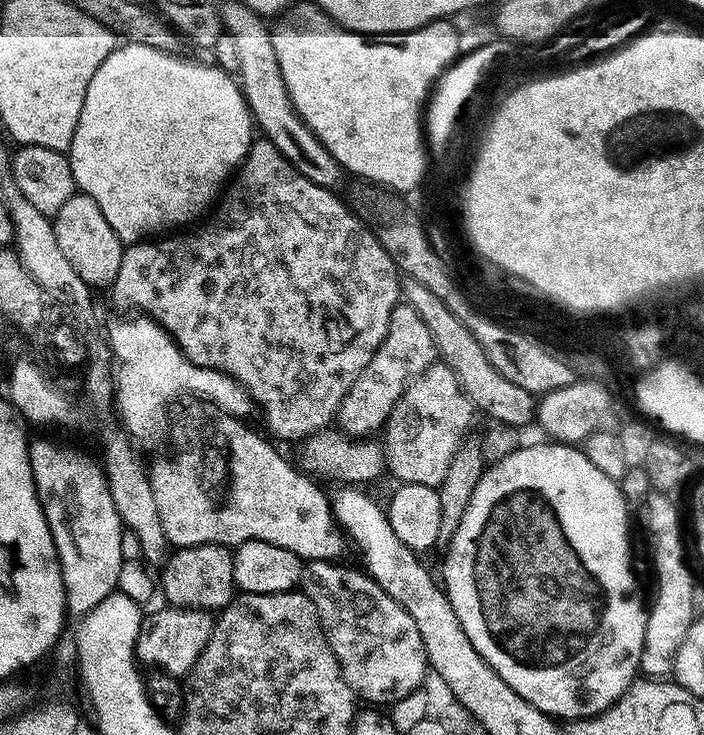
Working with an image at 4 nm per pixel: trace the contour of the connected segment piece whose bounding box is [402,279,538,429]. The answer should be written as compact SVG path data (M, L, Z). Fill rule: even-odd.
M405 279L402 284L402 300L418 312L418 318L422 318L422 322L426 322L436 343L439 359L454 370L454 374L460 379L460 385L464 387L464 393L472 402L473 409L480 411L481 408L489 416L489 421L521 429L537 419L537 397L522 390L522 386L510 382L510 378L504 378L490 364L490 358L486 358L482 346L478 346L471 330L451 312L446 302L442 302L442 298L426 290L422 282Z

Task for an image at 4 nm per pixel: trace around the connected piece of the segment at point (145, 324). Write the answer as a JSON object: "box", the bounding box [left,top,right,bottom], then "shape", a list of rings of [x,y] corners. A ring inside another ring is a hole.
{"box":[106,314,254,448],"shape":[[[143,314],[133,315],[133,320],[116,320],[107,325],[106,339],[112,350],[115,369],[115,411],[120,412],[119,423],[137,445],[145,444],[152,448],[155,444],[165,443],[166,433],[170,428],[170,405],[184,397],[203,398],[217,404],[223,412],[231,416],[247,417],[247,412],[254,408],[248,392],[234,378],[216,368],[203,368],[182,354],[182,350],[168,335],[168,331],[156,321]]]}

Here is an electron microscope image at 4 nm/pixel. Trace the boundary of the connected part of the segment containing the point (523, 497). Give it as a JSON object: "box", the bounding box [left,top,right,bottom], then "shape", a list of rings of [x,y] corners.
{"box":[442,442,646,718],"shape":[[[559,442],[532,444],[531,446],[523,446],[517,449],[516,452],[510,453],[508,457],[504,457],[491,466],[485,467],[482,478],[474,490],[474,498],[470,498],[470,506],[466,506],[466,514],[462,514],[462,522],[458,522],[458,530],[454,530],[454,538],[446,546],[445,552],[448,553],[444,556],[444,580],[442,576],[442,587],[448,594],[448,601],[451,602],[454,606],[454,610],[458,614],[458,622],[462,626],[466,638],[470,638],[474,650],[478,650],[478,654],[481,658],[483,658],[518,695],[522,698],[526,698],[526,702],[530,702],[538,710],[542,710],[545,714],[553,718],[561,718],[560,716],[568,716],[567,718],[597,716],[599,712],[607,710],[611,704],[628,689],[632,681],[637,679],[640,655],[642,654],[642,646],[644,645],[646,608],[645,605],[640,605],[640,596],[636,593],[636,580],[632,577],[632,560],[628,557],[628,507],[630,507],[629,501],[625,499],[625,496],[621,492],[619,483],[609,478],[606,474],[602,474],[602,470],[598,470],[598,466],[594,466],[594,462],[590,462],[590,458],[586,458],[586,454],[579,447],[573,446],[571,443]]]}

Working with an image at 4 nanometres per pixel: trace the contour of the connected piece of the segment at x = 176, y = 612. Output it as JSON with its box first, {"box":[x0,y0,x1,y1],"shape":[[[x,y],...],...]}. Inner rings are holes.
{"box":[136,607,214,678],"shape":[[[163,607],[143,617],[140,637],[136,643],[136,655],[141,665],[149,664],[149,669],[184,678],[192,671],[194,662],[202,654],[206,642],[210,642],[214,616],[213,613],[197,608]]]}

